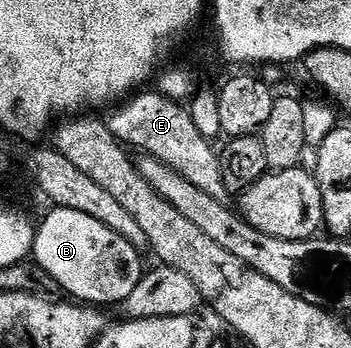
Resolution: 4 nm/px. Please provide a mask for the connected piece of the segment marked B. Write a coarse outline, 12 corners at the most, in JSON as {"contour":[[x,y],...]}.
{"contour":[[53,208],[35,263],[92,307],[123,303],[141,250],[82,211]]}

